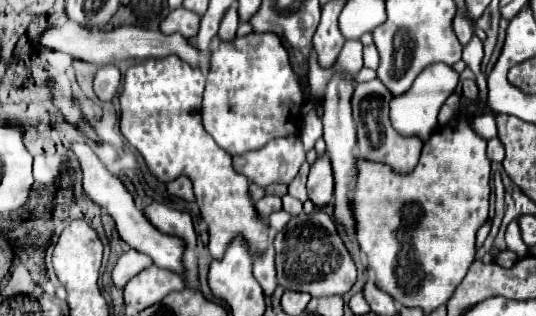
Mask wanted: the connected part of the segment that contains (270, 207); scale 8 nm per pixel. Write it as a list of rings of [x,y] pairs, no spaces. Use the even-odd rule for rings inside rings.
[[[264,196],[262,200],[256,202],[256,212],[260,216],[270,216],[272,212],[276,212],[280,208],[282,208],[282,202],[280,202],[278,196]]]

